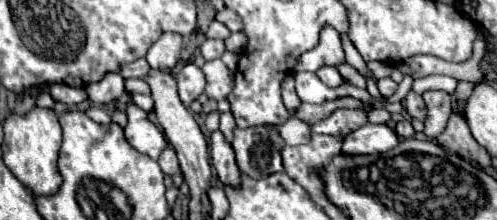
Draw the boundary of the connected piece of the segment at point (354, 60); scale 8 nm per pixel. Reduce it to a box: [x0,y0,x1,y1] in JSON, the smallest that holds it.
[342,36,372,76]

